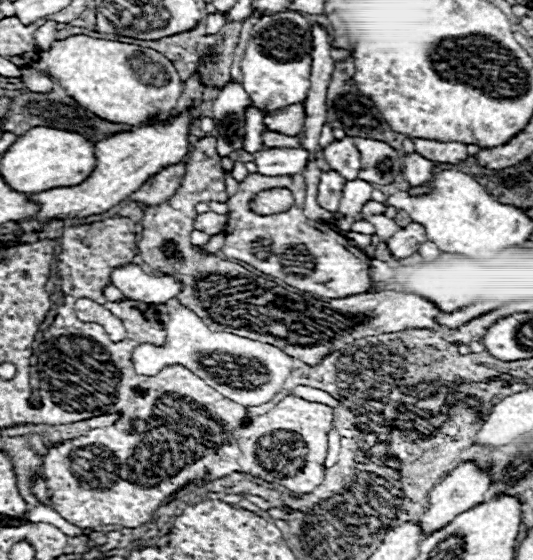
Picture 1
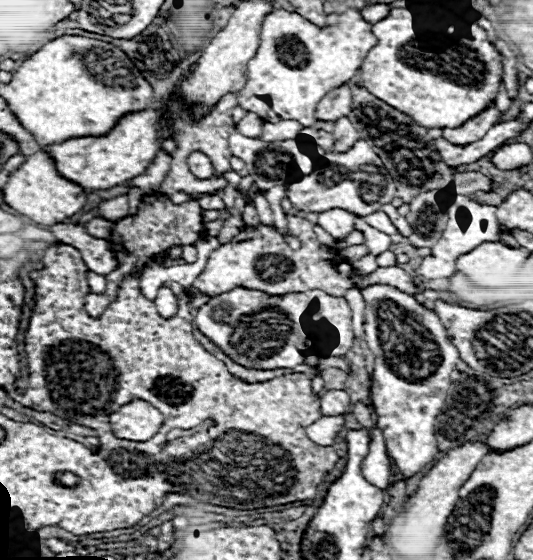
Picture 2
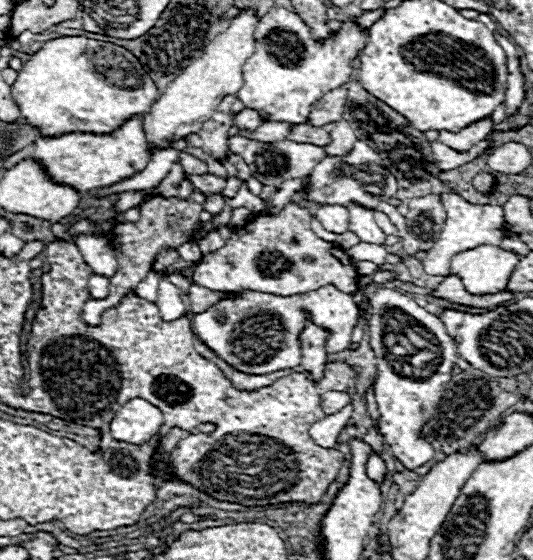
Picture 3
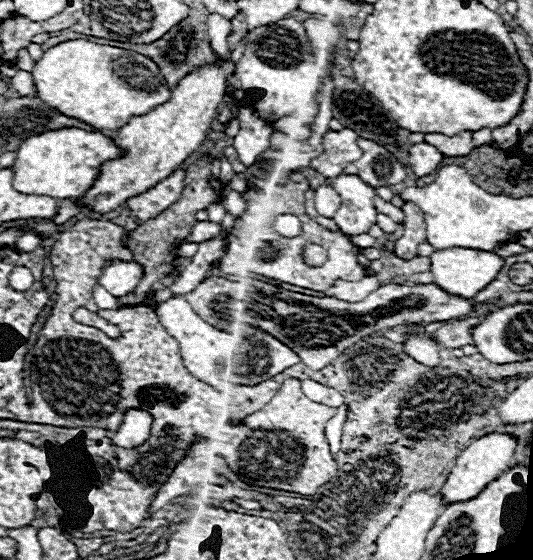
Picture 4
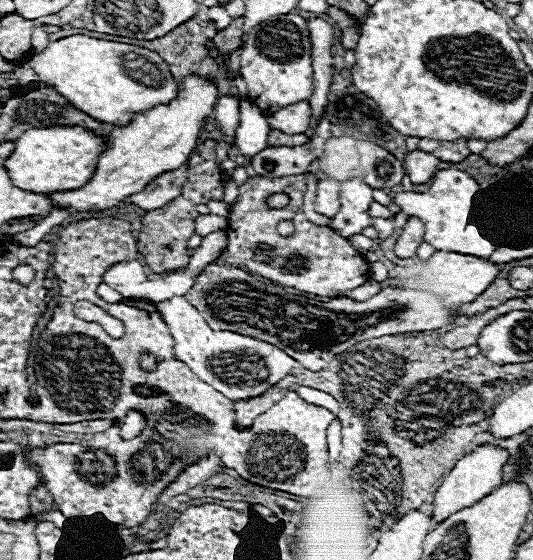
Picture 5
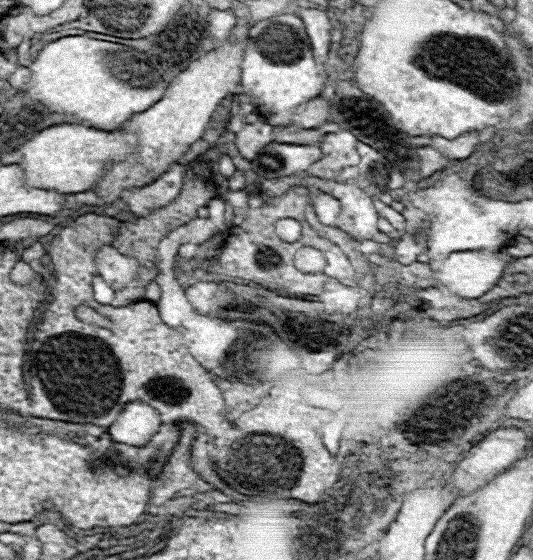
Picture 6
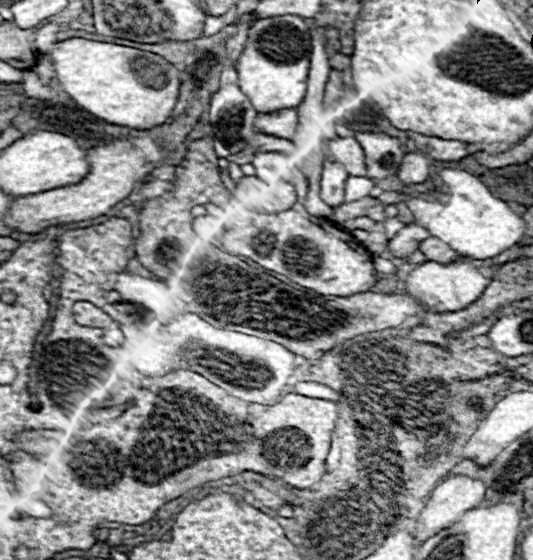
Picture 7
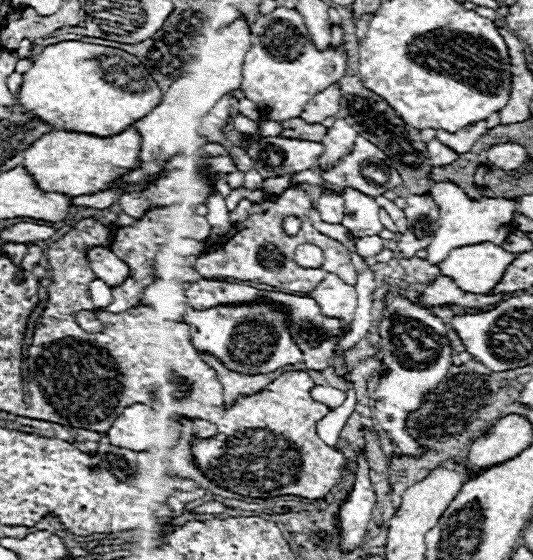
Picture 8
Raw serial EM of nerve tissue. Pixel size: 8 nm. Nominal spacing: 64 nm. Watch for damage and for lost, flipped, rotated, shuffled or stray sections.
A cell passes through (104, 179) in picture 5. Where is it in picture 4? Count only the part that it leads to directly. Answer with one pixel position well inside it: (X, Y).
(157, 144)

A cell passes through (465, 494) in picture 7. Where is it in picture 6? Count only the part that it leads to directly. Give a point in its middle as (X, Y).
(495, 453)

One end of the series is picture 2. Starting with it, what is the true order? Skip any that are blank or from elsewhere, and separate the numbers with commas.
2, 3, 8, 6, 4, 5, 1, 7

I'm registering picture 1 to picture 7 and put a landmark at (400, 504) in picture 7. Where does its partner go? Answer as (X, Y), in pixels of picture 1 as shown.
(397, 507)

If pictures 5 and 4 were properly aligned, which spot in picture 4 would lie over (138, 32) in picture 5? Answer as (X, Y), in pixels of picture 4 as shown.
(137, 37)

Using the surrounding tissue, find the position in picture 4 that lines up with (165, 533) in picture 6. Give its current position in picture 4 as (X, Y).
(164, 538)

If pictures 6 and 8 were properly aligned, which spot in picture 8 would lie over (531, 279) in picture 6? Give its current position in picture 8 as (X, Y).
(532, 274)

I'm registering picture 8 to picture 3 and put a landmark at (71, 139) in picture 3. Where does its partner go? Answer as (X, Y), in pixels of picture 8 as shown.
(70, 144)

